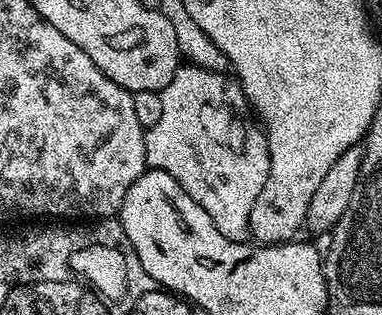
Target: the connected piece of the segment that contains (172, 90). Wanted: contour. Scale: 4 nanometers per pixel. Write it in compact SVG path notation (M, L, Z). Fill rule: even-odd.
M179 67L169 86L162 90L161 118L155 126L146 129L145 146L150 167L169 173L181 190L185 190L185 194L189 194L189 198L193 198L193 202L213 218L213 226L217 226L225 238L246 241L251 230L249 214L253 202L257 202L270 176L271 145L266 131L253 119L253 109L238 79L226 80L222 74L222 71L210 67Z

